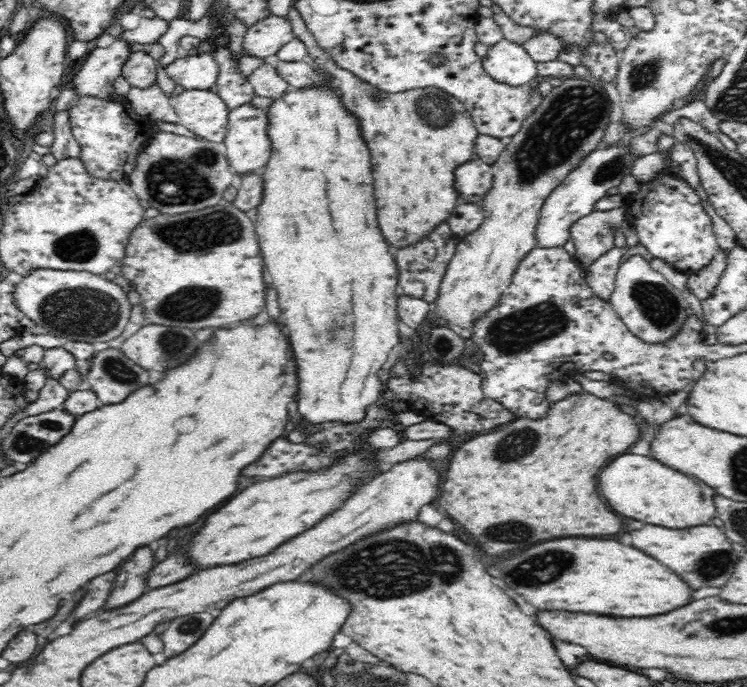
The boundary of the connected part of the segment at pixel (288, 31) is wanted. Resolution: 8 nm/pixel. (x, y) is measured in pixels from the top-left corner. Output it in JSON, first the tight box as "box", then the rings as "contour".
{"box":[244,16,295,59],"contour":[[[287,16],[266,17],[249,26],[244,40],[244,53],[268,59],[268,56],[274,56],[292,38],[295,38],[295,33]]]}

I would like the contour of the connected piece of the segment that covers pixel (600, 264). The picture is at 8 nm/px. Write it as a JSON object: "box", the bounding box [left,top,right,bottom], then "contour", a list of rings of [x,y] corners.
{"box":[585,243,628,302],"contour":[[[623,243],[604,251],[592,264],[585,267],[585,281],[599,298],[609,302],[615,287],[620,258],[628,249]]]}

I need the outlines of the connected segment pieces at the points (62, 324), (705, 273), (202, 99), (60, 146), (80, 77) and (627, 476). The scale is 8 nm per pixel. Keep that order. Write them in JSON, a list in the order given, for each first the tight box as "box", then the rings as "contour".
[{"box":[14,269,131,346],"contour":[[[39,269],[16,284],[14,299],[24,316],[31,318],[36,329],[66,340],[103,346],[116,340],[129,327],[131,315],[128,293],[106,277],[86,271]]]},{"box":[687,250,727,301],"contour":[[[718,250],[710,264],[707,264],[697,272],[690,273],[687,282],[691,290],[701,301],[711,296],[714,288],[716,288],[716,284],[718,284],[720,275],[726,267],[727,255]]]},{"box":[171,90,230,143],"contour":[[[184,90],[171,102],[179,123],[203,141],[222,143],[230,107],[213,90]]]},{"box":[51,107,82,161],"contour":[[[70,107],[64,109],[53,109],[54,126],[54,144],[51,146],[51,153],[59,161],[65,158],[78,158],[82,149],[76,137],[72,134],[72,125],[70,125]]]},{"box":[70,41,132,102],"contour":[[[115,41],[105,48],[94,48],[86,56],[86,60],[70,84],[78,100],[85,97],[108,102],[120,99],[114,84],[116,84],[116,78],[121,76],[124,62],[128,60],[128,54],[132,54],[127,44],[129,43]]]},{"box":[598,454,714,528],"contour":[[[622,454],[600,470],[598,480],[600,494],[618,514],[624,514],[628,518],[660,524],[664,528],[690,528],[706,524],[714,518],[712,488],[648,456]]]}]

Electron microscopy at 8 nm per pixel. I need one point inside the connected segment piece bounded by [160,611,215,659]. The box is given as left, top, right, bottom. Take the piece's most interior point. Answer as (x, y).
(181, 633)

